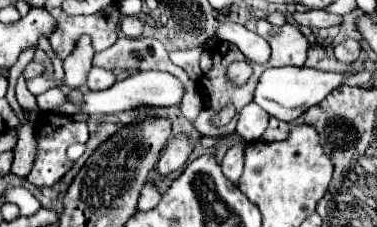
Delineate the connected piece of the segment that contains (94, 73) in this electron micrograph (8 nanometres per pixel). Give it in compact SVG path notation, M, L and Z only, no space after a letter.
M92 67L92 69L88 71L86 85L88 85L88 89L90 89L90 91L100 91L100 89L108 89L114 81L116 81L114 71L100 69L100 67Z

